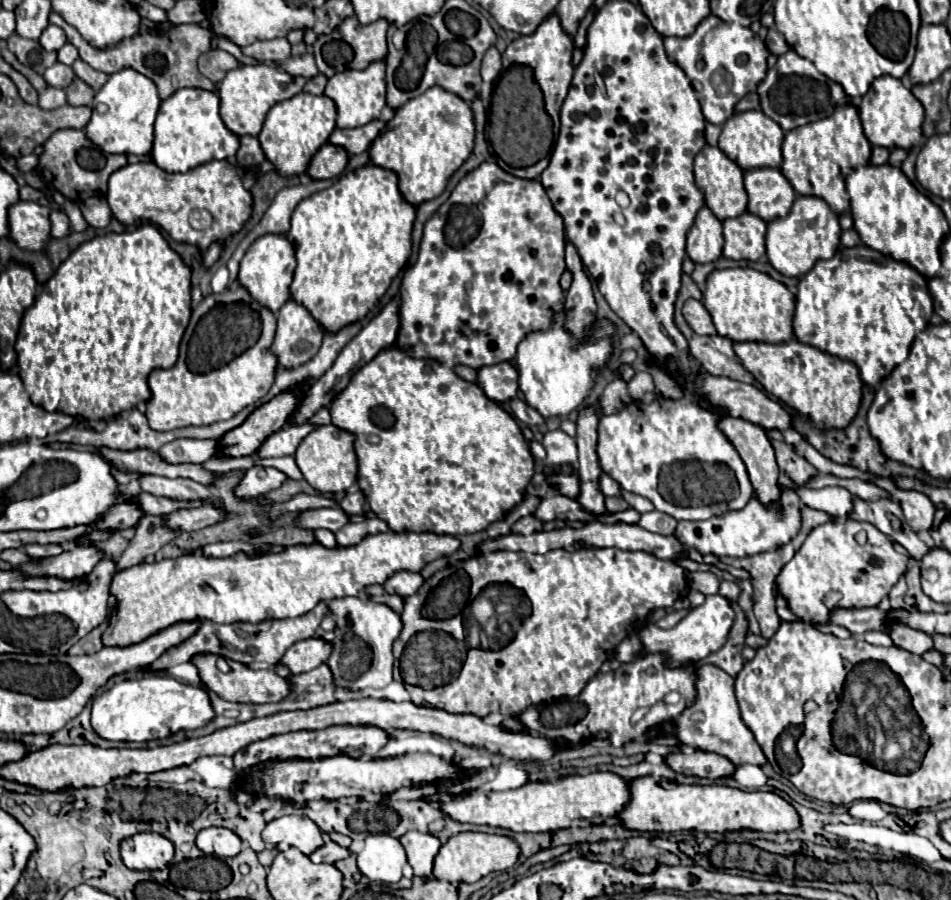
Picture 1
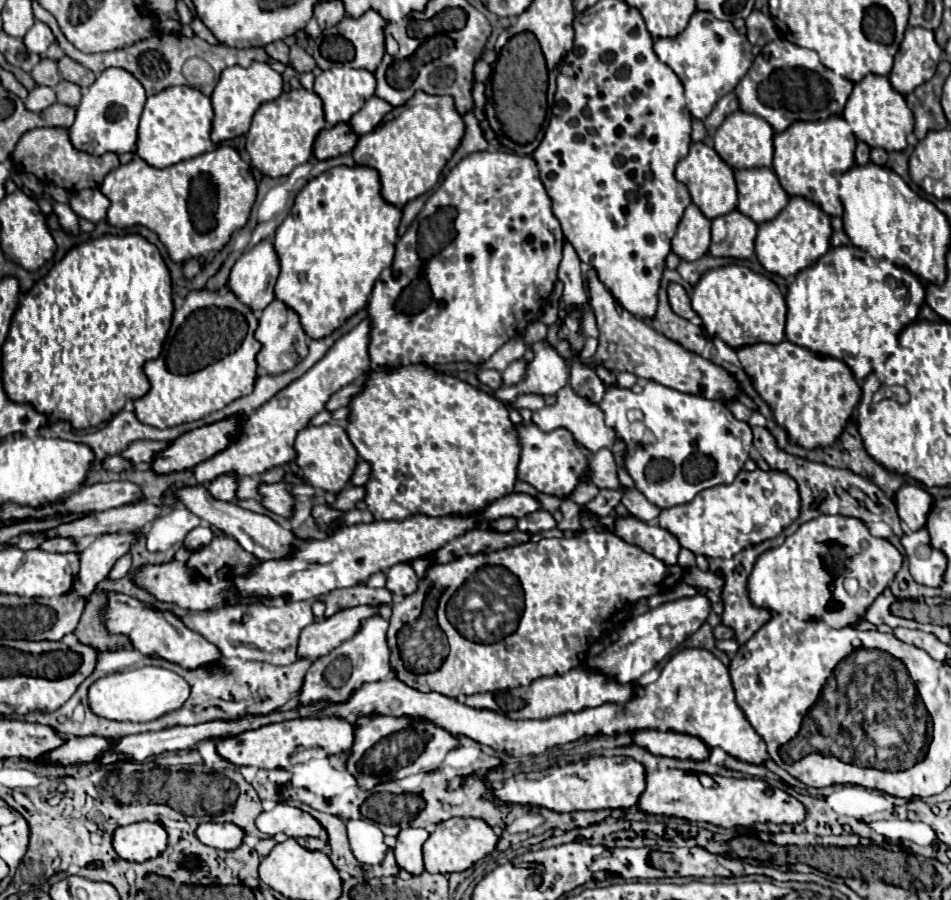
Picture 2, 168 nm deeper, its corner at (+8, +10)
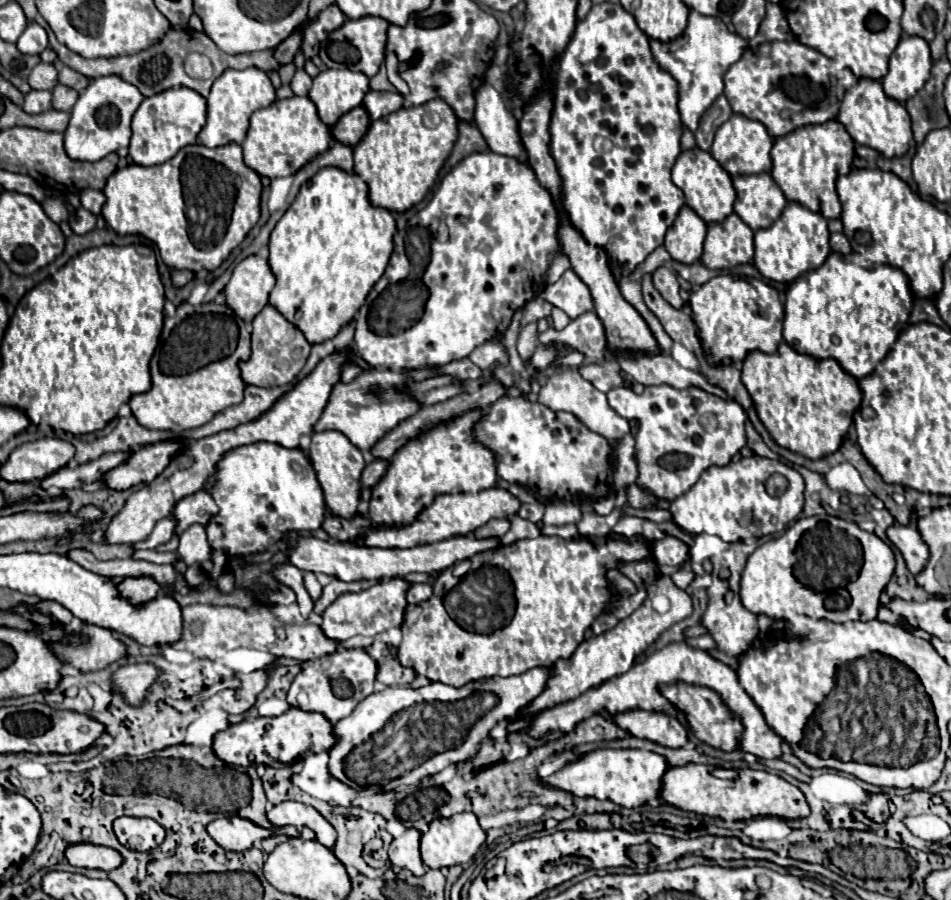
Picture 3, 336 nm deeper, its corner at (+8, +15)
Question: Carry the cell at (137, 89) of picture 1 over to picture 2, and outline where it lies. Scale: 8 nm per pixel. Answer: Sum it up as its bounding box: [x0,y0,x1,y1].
[68,69,146,155]

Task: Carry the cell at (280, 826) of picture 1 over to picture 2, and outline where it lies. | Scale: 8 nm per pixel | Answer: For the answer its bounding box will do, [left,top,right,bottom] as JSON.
[256,805,322,837]

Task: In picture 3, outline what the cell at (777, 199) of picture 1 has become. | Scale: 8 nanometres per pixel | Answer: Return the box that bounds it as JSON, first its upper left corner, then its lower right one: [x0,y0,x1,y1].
[734,172,786,230]

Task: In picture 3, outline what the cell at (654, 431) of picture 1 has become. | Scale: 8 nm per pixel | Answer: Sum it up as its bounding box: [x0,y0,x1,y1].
[608,386,746,500]

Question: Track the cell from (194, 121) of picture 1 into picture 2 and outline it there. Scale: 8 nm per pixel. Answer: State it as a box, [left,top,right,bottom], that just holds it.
[136,85,216,167]

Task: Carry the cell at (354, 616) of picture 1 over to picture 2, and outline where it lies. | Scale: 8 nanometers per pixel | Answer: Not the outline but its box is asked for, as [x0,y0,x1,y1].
[298,617,390,705]

